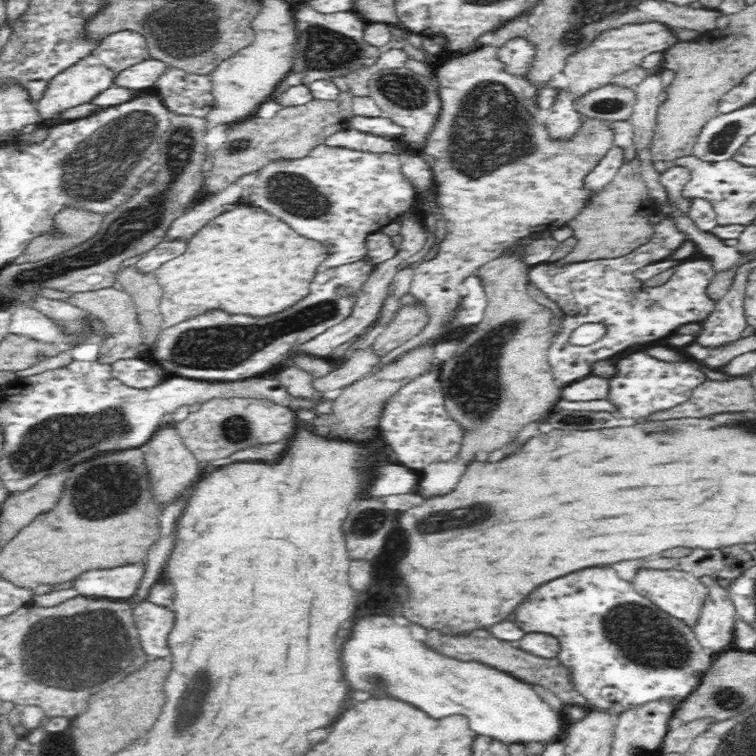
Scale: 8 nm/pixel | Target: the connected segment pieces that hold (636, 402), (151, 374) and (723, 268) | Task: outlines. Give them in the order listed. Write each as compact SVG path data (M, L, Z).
M652 346L646 354L630 354L616 364L616 376L610 378L610 394L606 396L620 418L630 418L634 422L648 422L652 412L670 410L684 404L702 380L708 380L700 364L688 360L679 348Z
M140 359L116 360L111 365L111 374L130 388L155 387L166 376L161 369L152 368Z
M680 212L674 213L670 216L672 217L677 217L679 228L688 240L698 246L700 254L708 256L715 273L732 271L755 256L755 253L741 253L736 247L724 244L722 239L713 237L711 233L702 232L691 219L680 215Z

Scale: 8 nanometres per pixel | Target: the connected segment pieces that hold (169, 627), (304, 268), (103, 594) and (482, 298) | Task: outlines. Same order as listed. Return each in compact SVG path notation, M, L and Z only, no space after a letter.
M146 599L135 603L133 609L140 644L145 654L150 659L154 659L154 656L158 656L158 659L171 656L168 640L176 622L173 609Z
M236 206L234 210L210 220L194 238L188 240L184 254L164 262L153 272L163 291L160 311L164 328L206 312L206 308L250 312L250 316L270 316L274 312L282 312L290 304L306 297L318 264L327 256L328 251L322 248L322 243L314 244L314 240L298 236L286 222L250 206Z
M148 561L118 568L89 570L75 579L74 587L82 596L114 601L130 600L148 578Z
M469 276L463 283L464 300L460 322L463 328L474 327L483 320L484 310L487 306L487 297L480 284L480 279L476 276Z

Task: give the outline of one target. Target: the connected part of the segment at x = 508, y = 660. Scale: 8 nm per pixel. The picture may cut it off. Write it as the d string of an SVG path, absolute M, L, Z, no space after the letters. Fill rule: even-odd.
M427 632L426 642L430 647L446 652L448 656L458 656L460 660L482 660L484 664L494 664L496 668L502 668L504 672L510 672L512 676L518 676L520 680L531 684L539 684L560 697L563 704L586 705L585 698L577 691L573 681L572 669L566 666L556 656L552 658L530 654L525 650L514 648L512 642L498 640L490 632L474 632L474 636L468 636L466 640L450 640L446 636L438 636L438 632Z

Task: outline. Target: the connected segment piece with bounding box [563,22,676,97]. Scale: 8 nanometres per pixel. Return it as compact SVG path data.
M636 24L615 28L600 35L584 51L569 56L569 62L563 70L569 80L568 91L572 97L580 97L585 92L610 85L614 76L636 68L640 60L652 53L662 53L676 42L676 37L670 34L670 28L662 24Z

